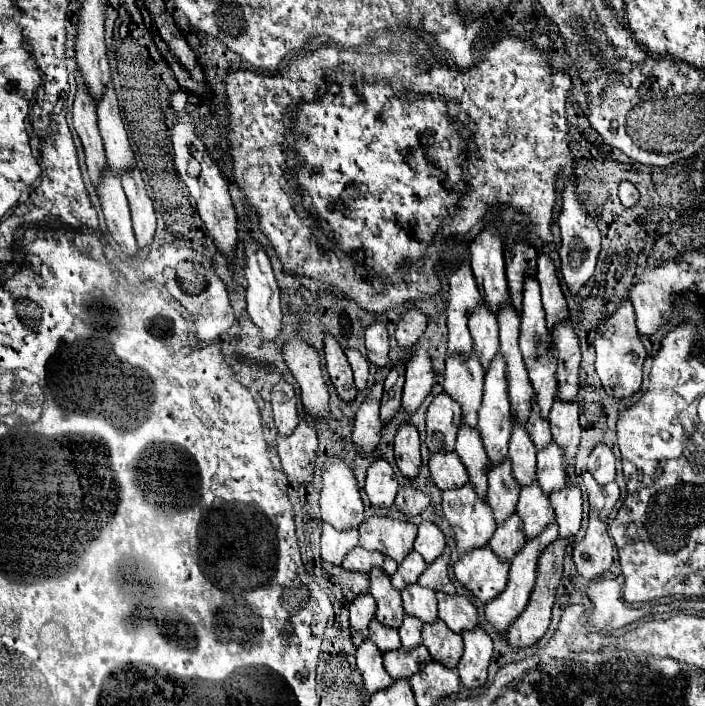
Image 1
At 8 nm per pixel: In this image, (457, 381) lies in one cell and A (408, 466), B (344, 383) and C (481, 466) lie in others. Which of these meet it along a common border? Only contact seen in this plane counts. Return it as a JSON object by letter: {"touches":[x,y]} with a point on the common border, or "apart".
{"A":"apart","B":"apart","C":{"touches":[469,426]}}

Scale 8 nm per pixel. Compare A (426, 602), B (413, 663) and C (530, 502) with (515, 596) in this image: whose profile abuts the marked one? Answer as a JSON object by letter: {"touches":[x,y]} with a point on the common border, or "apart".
{"A":"apart","B":"apart","C":{"touches":[541,532]}}

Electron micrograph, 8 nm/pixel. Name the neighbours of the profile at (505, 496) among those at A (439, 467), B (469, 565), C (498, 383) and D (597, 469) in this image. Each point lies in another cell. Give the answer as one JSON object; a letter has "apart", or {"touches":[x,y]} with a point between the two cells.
{"A":"apart","B":"apart","C":{"touches":[499,464]},"D":"apart"}

